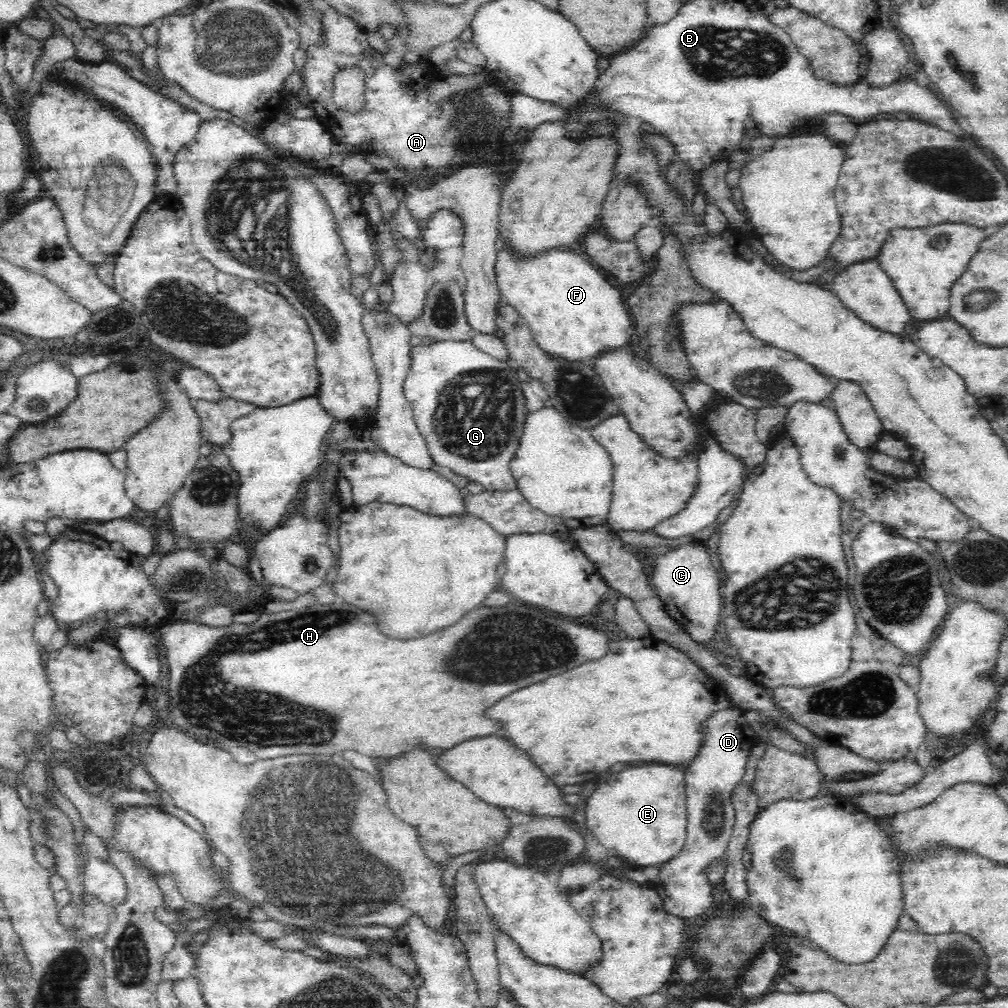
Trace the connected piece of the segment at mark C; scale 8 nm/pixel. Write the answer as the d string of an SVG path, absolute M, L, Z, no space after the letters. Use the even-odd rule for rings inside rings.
M691 541L678 544L674 550L656 558L649 584L668 616L684 629L690 639L707 646L721 620L723 596L720 581L720 574L712 566L707 544Z

